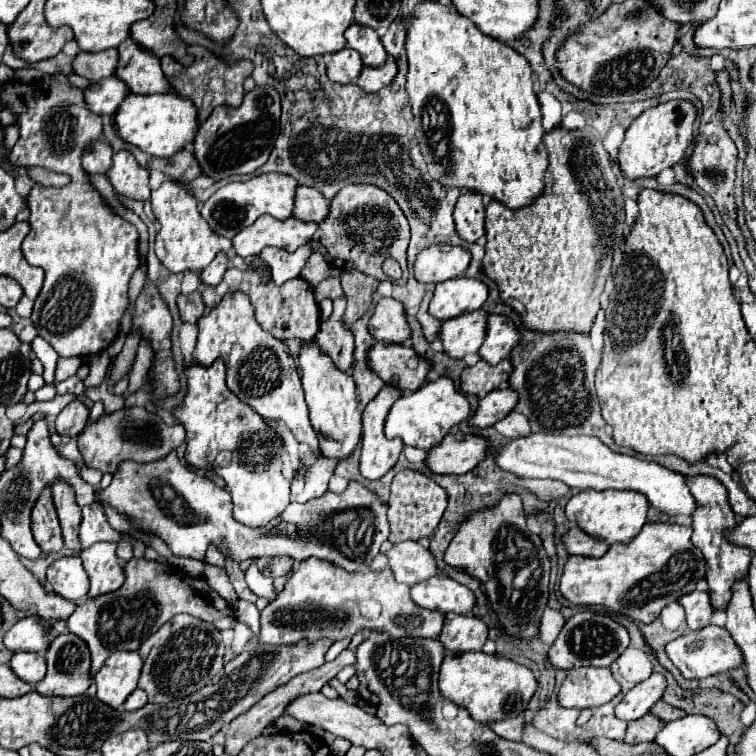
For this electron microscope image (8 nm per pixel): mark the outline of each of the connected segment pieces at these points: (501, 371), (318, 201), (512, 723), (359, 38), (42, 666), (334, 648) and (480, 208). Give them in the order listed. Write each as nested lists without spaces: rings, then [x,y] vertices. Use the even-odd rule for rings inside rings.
[[[478,361],[474,367],[466,367],[462,371],[462,381],[460,381],[460,389],[464,393],[474,393],[474,395],[484,395],[490,393],[494,389],[498,389],[502,383],[508,381],[512,373],[512,363],[510,361],[500,361],[498,365],[490,365]]]
[[[298,187],[296,191],[296,207],[294,207],[294,217],[300,217],[302,221],[324,221],[328,217],[328,203],[318,189],[314,187]]]
[[[512,717],[506,721],[498,721],[498,723],[490,723],[492,731],[498,733],[500,737],[508,739],[508,741],[522,741],[522,731],[524,731],[524,717]]]
[[[354,23],[348,27],[348,31],[344,35],[346,35],[348,47],[352,47],[360,53],[364,65],[370,65],[370,67],[382,67],[384,65],[384,59],[388,55],[384,51],[380,35],[376,31],[372,31],[370,27],[360,27],[358,23]]]
[[[14,653],[10,667],[22,681],[32,685],[46,675],[46,659],[42,653]]]
[[[343,639],[332,644],[325,654],[325,661],[333,661],[351,642],[351,639]]]
[[[462,191],[454,207],[456,231],[462,239],[474,243],[484,235],[484,201],[476,191]]]

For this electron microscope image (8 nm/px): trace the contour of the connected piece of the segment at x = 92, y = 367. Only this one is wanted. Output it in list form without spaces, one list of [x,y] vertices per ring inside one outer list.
[[[106,350],[89,356],[89,376],[85,379],[85,387],[96,387],[104,380],[111,358]]]

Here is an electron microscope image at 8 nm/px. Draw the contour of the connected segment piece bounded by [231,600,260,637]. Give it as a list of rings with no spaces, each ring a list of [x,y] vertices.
[[[237,600],[231,608],[237,621],[246,623],[252,629],[254,636],[258,637],[260,633],[260,613],[256,605],[245,600]]]

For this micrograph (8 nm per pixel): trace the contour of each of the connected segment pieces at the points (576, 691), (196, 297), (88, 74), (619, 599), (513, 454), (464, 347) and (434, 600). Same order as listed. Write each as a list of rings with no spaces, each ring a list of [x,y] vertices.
[[[580,667],[580,669],[570,669],[566,681],[560,687],[558,693],[558,701],[562,707],[576,707],[576,709],[584,709],[584,707],[598,707],[604,705],[608,701],[612,701],[616,695],[620,693],[620,683],[614,679],[612,669],[610,667]]]
[[[198,291],[188,293],[188,295],[178,295],[178,311],[180,311],[182,321],[196,323],[202,317],[204,309],[206,307],[204,307],[204,301],[202,301]]]
[[[108,49],[108,51],[98,51],[98,53],[86,53],[80,51],[74,59],[74,73],[90,79],[90,81],[100,81],[110,75],[114,75],[114,67],[118,61],[118,51]]]
[[[670,521],[646,523],[642,531],[632,539],[632,543],[616,543],[608,549],[606,555],[598,559],[588,557],[570,557],[564,573],[560,577],[560,593],[574,605],[604,605],[610,611],[624,613],[636,621],[652,623],[660,617],[662,609],[668,603],[678,601],[682,595],[696,589],[696,583],[706,575],[706,559],[698,547],[692,545],[692,527],[684,527]]]
[[[530,433],[522,439],[512,439],[508,445],[500,447],[496,457],[500,469],[514,473],[516,477],[528,479],[558,479],[572,487],[574,491],[582,489],[632,489],[660,509],[666,517],[690,517],[696,511],[696,499],[688,491],[680,473],[670,471],[658,463],[642,461],[632,455],[614,453],[600,439],[576,435],[546,435],[546,433]]]
[[[484,309],[460,315],[460,319],[446,319],[440,327],[444,351],[456,359],[468,353],[476,353],[480,349],[480,343],[484,343],[486,321],[488,313]]]
[[[432,577],[424,583],[418,583],[412,587],[412,601],[424,609],[440,613],[454,611],[462,615],[472,613],[476,605],[474,593],[450,577]]]

